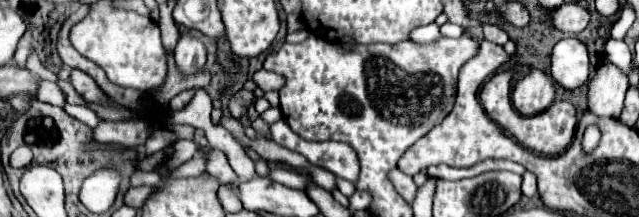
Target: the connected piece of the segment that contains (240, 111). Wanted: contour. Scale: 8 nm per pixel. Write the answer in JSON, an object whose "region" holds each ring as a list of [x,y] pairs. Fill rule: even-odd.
{"region":[[[238,91],[232,99],[230,99],[230,113],[232,113],[232,117],[234,119],[238,119],[238,117],[242,117],[242,115],[246,115],[246,109],[248,109],[248,105],[254,101],[254,95],[250,93],[250,91]]]}

